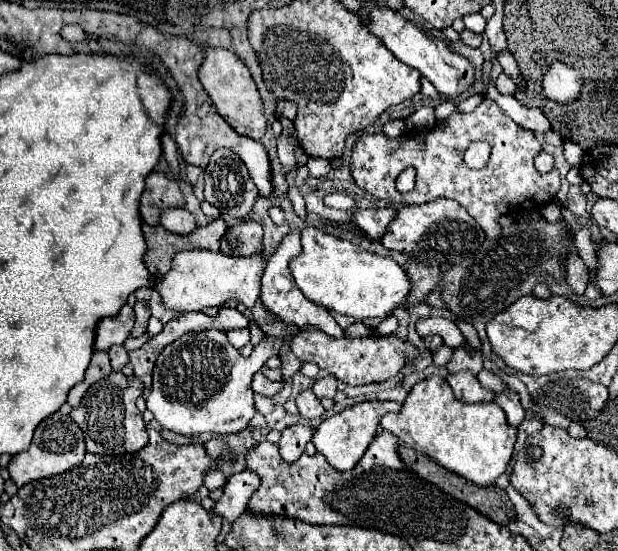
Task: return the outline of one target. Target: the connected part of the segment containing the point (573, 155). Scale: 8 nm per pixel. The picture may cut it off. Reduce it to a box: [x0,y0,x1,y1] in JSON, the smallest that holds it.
[564,141,584,167]

